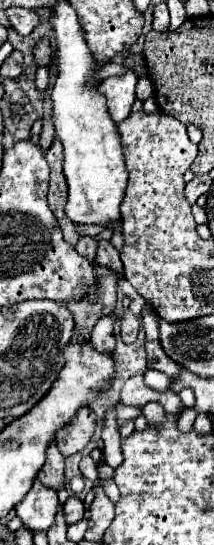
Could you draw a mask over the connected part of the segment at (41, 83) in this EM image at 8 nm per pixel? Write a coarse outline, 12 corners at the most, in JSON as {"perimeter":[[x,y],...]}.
{"perimeter":[[39,67],[35,82],[38,92],[46,92],[49,68]]}

